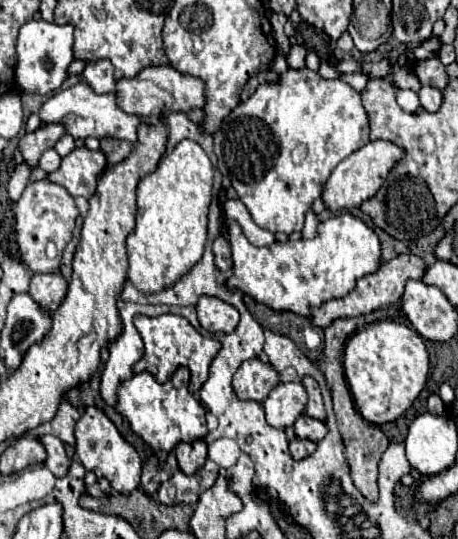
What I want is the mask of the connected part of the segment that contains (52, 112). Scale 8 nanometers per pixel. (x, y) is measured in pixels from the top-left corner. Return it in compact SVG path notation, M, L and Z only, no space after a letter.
M81 83L51 95L41 105L39 117L41 117L43 123L59 123L59 125L63 125L65 131L69 135L73 135L75 139L117 137L117 139L125 139L129 143L137 141L137 127L141 123L141 117L127 115L127 113L121 113L121 109L117 109L113 93L97 95L97 93L93 93L93 89L89 89L89 85L81 85Z

